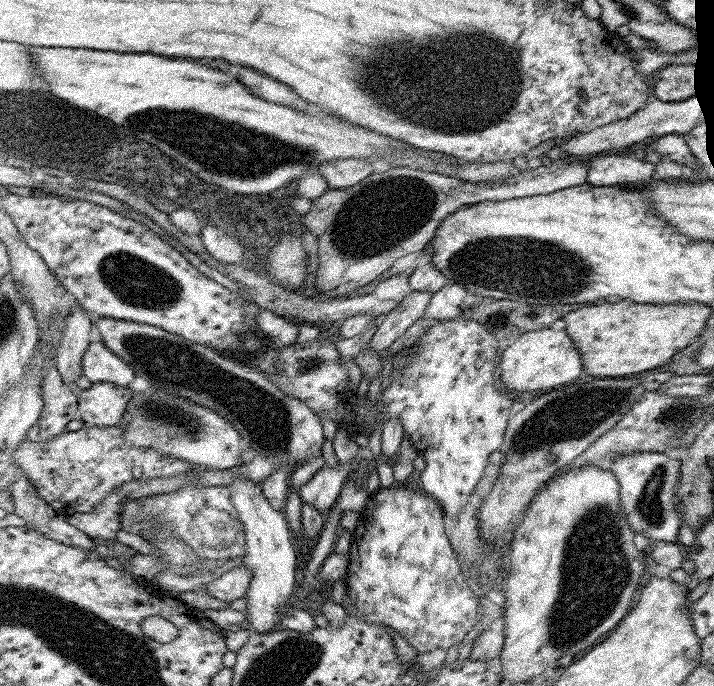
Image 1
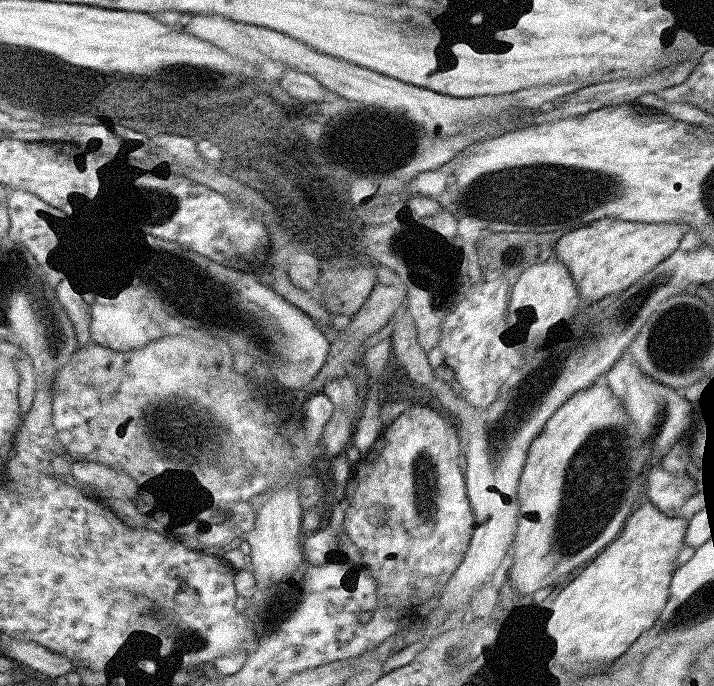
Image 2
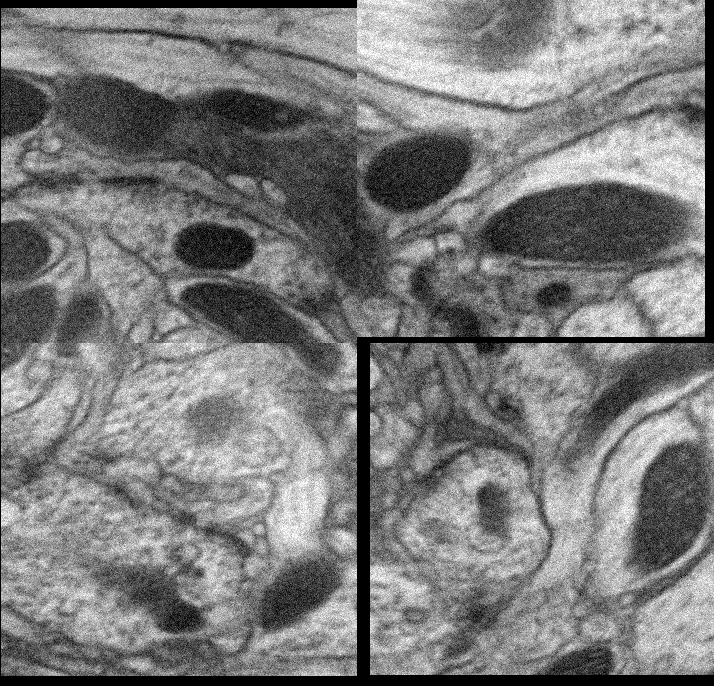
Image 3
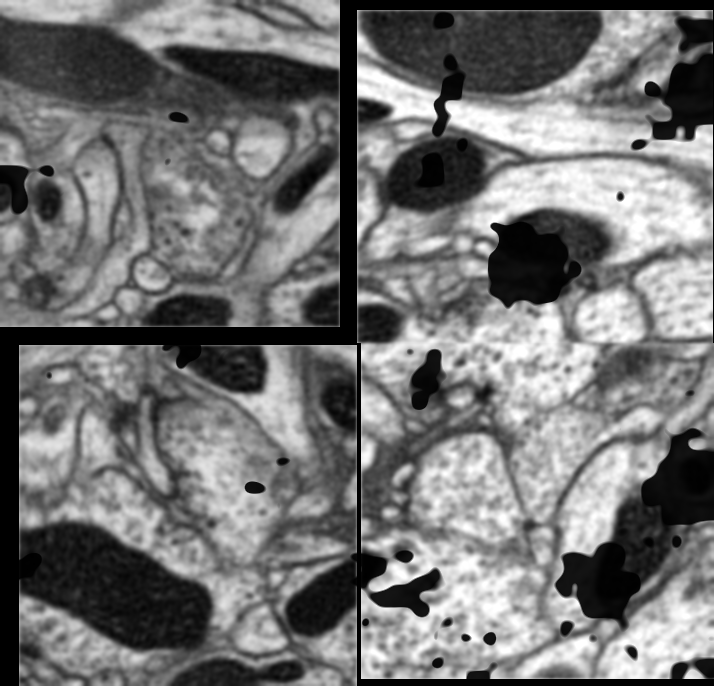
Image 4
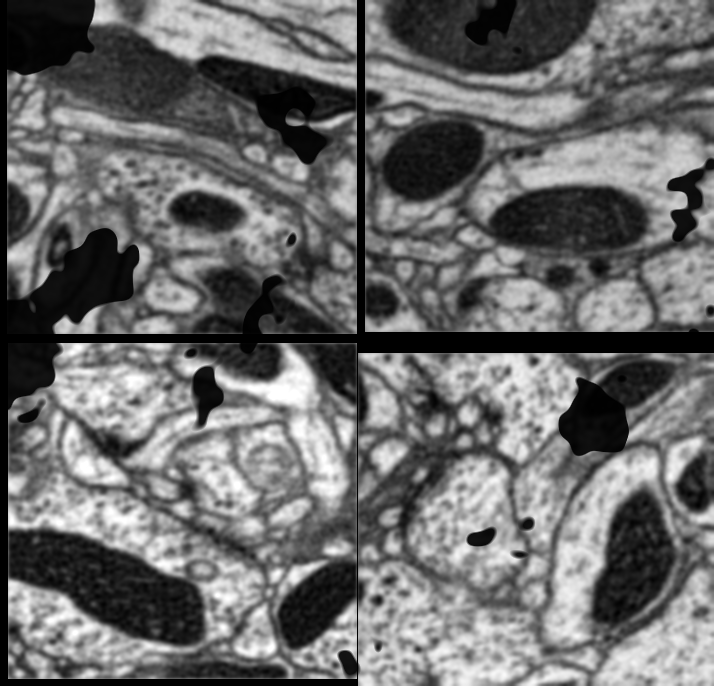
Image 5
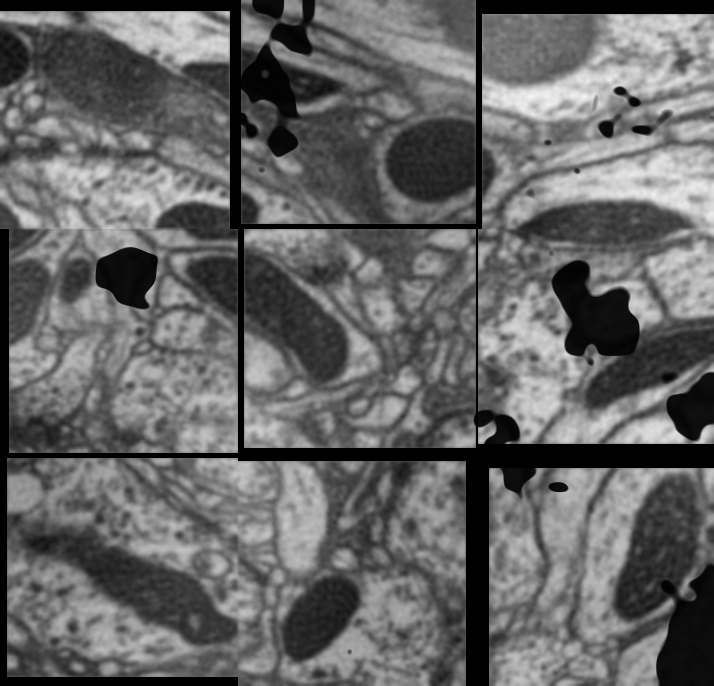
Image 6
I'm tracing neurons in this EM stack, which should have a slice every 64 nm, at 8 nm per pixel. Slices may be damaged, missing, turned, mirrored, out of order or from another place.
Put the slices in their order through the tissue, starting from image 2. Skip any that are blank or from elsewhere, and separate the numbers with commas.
2, 3, 6, 1, 5, 4

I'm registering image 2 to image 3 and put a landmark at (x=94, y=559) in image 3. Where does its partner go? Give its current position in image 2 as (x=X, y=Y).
(x=94, y=575)

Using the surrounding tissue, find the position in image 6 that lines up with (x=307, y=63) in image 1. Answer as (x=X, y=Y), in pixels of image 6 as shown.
(x=351, y=9)

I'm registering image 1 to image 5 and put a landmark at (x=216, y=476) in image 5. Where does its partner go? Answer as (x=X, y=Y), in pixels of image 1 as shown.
(x=162, y=539)

